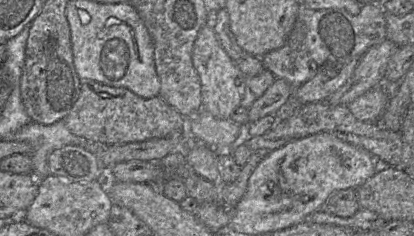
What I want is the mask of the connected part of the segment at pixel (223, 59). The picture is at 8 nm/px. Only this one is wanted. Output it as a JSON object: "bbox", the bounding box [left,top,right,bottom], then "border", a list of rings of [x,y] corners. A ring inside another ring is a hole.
{"bbox":[191,25,246,119],"border":[[[204,25],[199,30],[193,44],[191,59],[200,81],[201,110],[217,119],[229,119],[243,98],[246,76],[223,50],[213,28]]]}

